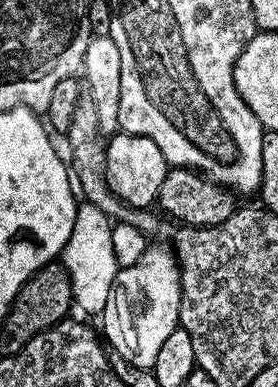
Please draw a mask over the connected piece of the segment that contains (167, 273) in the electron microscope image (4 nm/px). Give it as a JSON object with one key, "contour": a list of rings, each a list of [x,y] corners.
{"contour":[[[148,248],[141,260],[118,271],[108,304],[101,313],[102,337],[106,345],[131,366],[150,370],[157,360],[157,352],[161,352],[161,344],[165,344],[169,332],[179,326],[180,304],[179,267],[172,251]]]}

